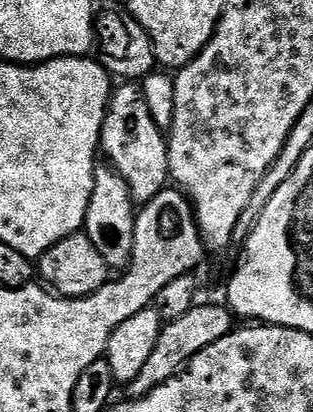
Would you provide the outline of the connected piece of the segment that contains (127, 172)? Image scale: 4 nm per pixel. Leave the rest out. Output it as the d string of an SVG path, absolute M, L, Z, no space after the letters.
M123 82L112 91L99 142L102 155L107 155L106 163L117 174L121 174L121 178L125 178L125 186L129 186L131 199L136 205L147 204L168 187L171 180L168 137L164 129L159 128L157 122L153 122L153 114L149 114L145 94L138 83Z

